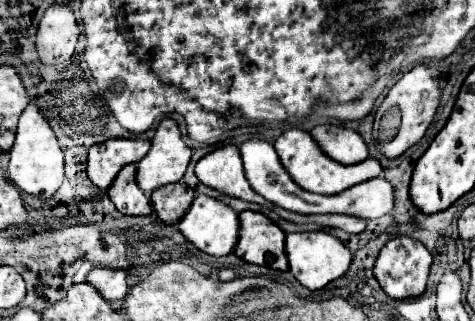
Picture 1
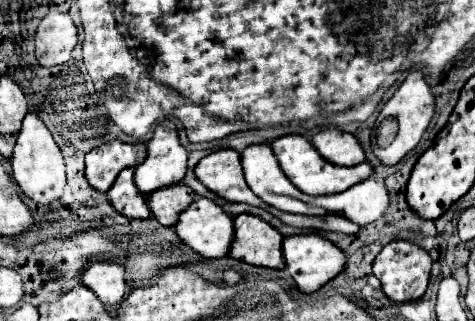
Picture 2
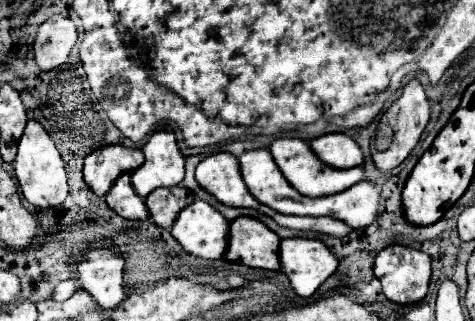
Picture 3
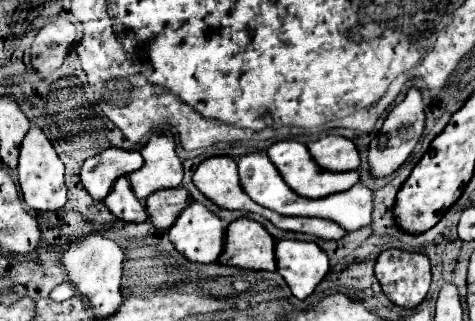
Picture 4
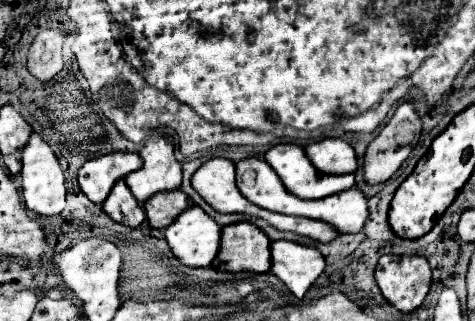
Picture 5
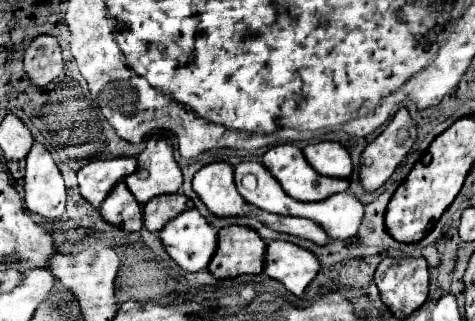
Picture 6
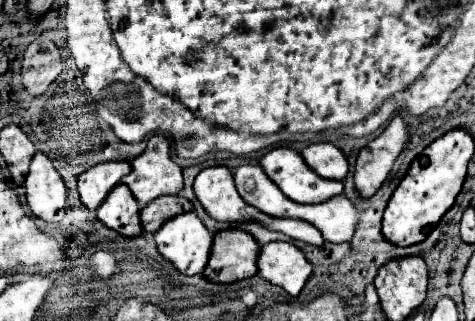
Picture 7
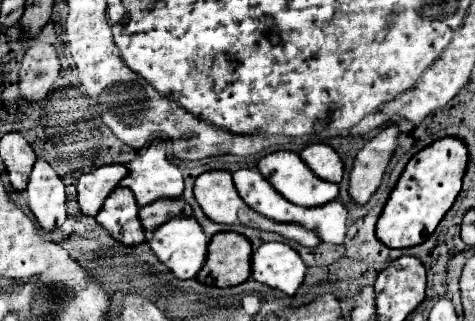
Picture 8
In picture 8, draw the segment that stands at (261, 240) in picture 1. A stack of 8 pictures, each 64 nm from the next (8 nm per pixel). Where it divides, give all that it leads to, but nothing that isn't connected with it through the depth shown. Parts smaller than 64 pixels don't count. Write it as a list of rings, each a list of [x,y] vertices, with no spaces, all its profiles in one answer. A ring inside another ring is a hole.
[[[218,232],[212,236],[204,268],[198,280],[208,286],[236,286],[252,274],[252,244],[238,232]]]

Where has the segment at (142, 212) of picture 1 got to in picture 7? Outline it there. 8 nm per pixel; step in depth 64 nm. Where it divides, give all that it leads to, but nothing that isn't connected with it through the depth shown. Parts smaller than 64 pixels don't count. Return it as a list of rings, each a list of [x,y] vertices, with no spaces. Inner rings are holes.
[[[118,184],[96,210],[96,214],[102,224],[122,236],[138,236],[142,232],[140,206],[126,184]]]

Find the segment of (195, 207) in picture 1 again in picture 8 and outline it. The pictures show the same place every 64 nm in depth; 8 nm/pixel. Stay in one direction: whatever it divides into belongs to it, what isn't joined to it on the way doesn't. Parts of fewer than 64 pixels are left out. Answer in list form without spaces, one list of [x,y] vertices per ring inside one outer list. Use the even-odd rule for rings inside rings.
[[[180,216],[180,218],[172,218],[166,224],[162,224],[160,228],[156,228],[156,232],[152,232],[148,236],[148,242],[154,250],[154,254],[182,280],[186,278],[194,278],[204,262],[206,262],[206,254],[208,254],[208,242],[210,238],[204,234],[202,226],[196,222],[194,216]]]

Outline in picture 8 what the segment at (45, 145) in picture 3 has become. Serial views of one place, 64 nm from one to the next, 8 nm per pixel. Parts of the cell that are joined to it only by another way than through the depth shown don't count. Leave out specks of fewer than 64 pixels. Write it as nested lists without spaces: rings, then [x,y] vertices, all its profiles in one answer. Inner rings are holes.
[[[38,158],[28,180],[28,206],[44,230],[54,230],[66,220],[66,194],[62,178]]]

